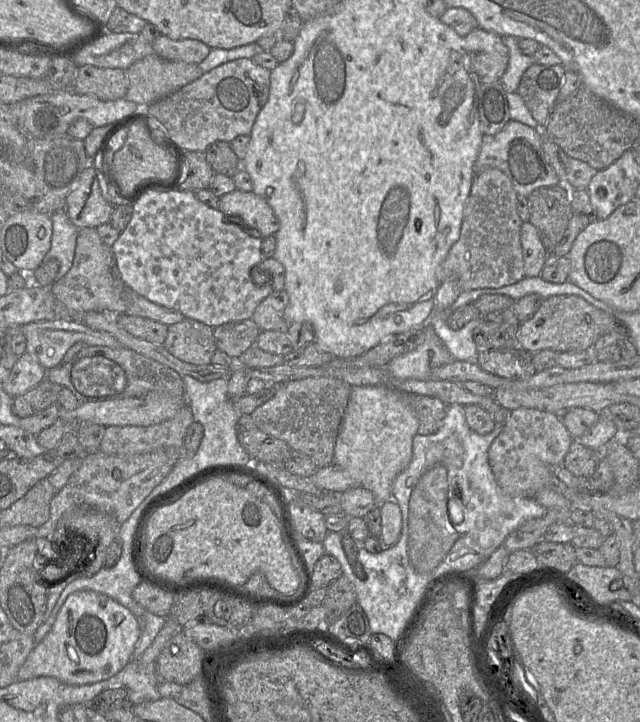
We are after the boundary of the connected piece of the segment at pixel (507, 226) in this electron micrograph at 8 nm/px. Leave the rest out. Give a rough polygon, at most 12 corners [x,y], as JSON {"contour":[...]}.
{"contour":[[475,175],[459,239],[436,270],[462,291],[525,277],[518,195]]}

